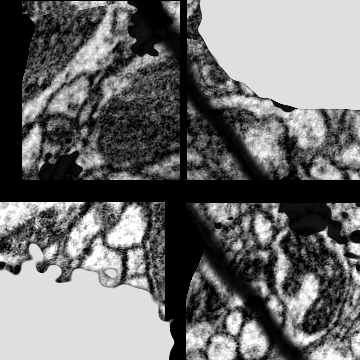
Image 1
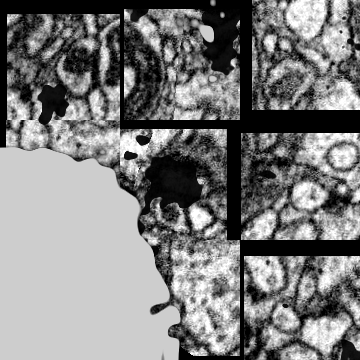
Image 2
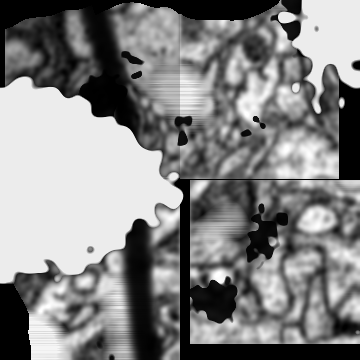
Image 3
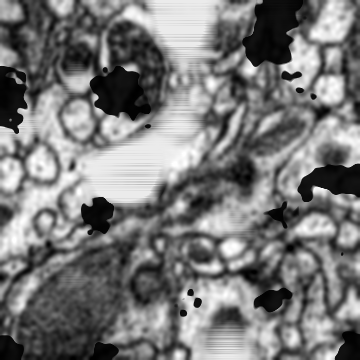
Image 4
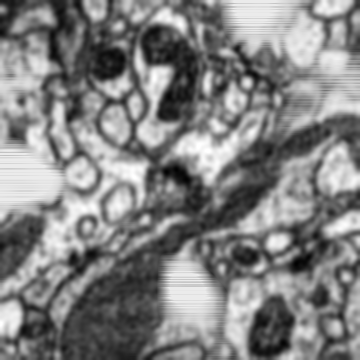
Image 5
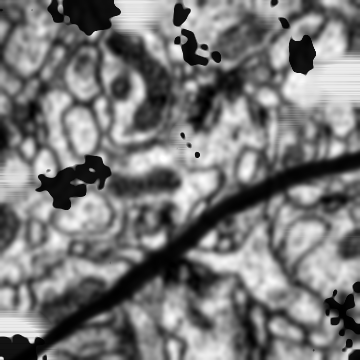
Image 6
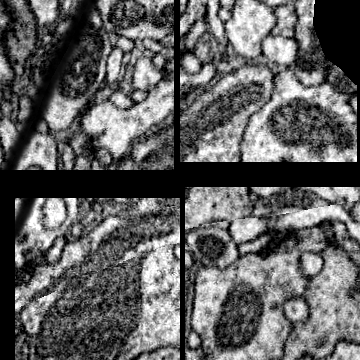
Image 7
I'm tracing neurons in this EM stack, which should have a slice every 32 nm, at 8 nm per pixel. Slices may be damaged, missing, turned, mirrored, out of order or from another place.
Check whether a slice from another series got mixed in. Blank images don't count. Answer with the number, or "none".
none

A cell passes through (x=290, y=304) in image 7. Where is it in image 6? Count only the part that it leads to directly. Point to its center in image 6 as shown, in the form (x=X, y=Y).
(x=278, y=326)

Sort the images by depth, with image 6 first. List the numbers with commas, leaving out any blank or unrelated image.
6, 1, 2, 3, 4, 5, 7

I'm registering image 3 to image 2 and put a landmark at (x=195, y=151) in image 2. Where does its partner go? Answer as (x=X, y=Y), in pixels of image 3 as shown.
(x=205, y=215)

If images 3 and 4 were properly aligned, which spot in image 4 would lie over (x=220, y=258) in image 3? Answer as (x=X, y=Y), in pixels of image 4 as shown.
(x=227, y=230)

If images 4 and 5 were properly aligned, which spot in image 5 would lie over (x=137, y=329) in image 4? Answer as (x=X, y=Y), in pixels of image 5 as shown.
(x=182, y=331)

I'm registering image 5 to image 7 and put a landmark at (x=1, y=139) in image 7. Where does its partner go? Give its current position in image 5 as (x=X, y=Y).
(x=56, y=139)

